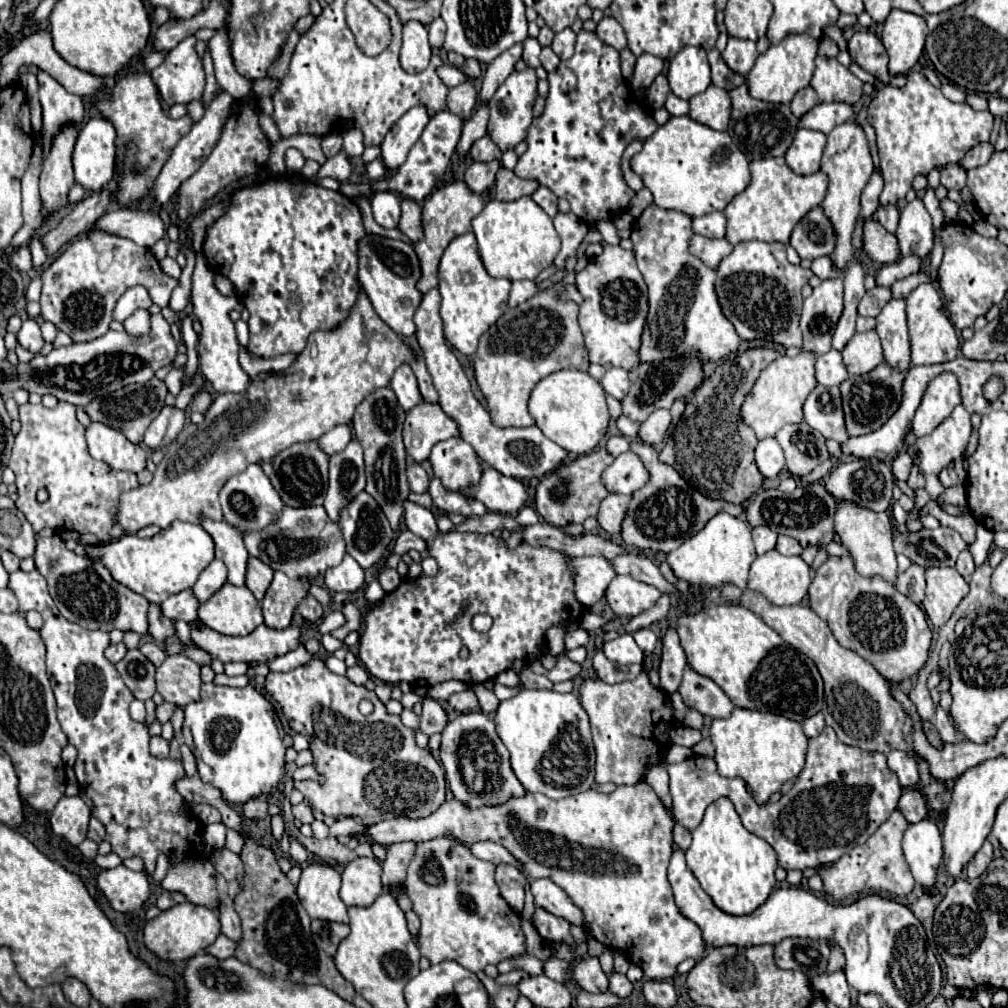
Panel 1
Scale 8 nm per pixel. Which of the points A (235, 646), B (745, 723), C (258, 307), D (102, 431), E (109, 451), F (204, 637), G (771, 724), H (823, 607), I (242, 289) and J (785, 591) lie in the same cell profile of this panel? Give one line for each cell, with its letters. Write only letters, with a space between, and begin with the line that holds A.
A F
B G
C I
D E
H
J

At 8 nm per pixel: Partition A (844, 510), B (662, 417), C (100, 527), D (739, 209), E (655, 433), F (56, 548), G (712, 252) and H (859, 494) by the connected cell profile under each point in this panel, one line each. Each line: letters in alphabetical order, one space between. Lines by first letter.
A
B E
C
D
F
G
H

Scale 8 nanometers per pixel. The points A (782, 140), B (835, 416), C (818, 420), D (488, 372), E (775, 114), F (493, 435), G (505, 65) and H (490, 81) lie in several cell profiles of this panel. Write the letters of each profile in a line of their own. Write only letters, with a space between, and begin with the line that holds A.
A E
B C
D
F
G H

